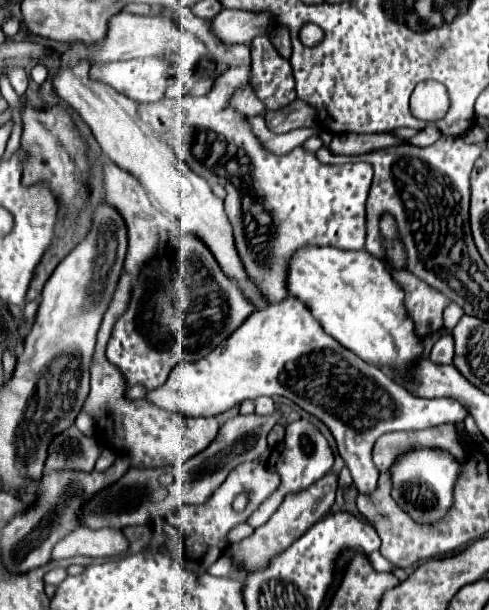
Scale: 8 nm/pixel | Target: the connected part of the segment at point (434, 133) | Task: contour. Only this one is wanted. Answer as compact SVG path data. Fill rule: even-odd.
M427 126L425 130L421 130L417 136L413 136L413 138L407 140L407 142L409 142L409 144L415 144L415 146L431 146L431 144L435 144L435 142L439 140L439 136L441 136L441 132L439 132L437 128Z

